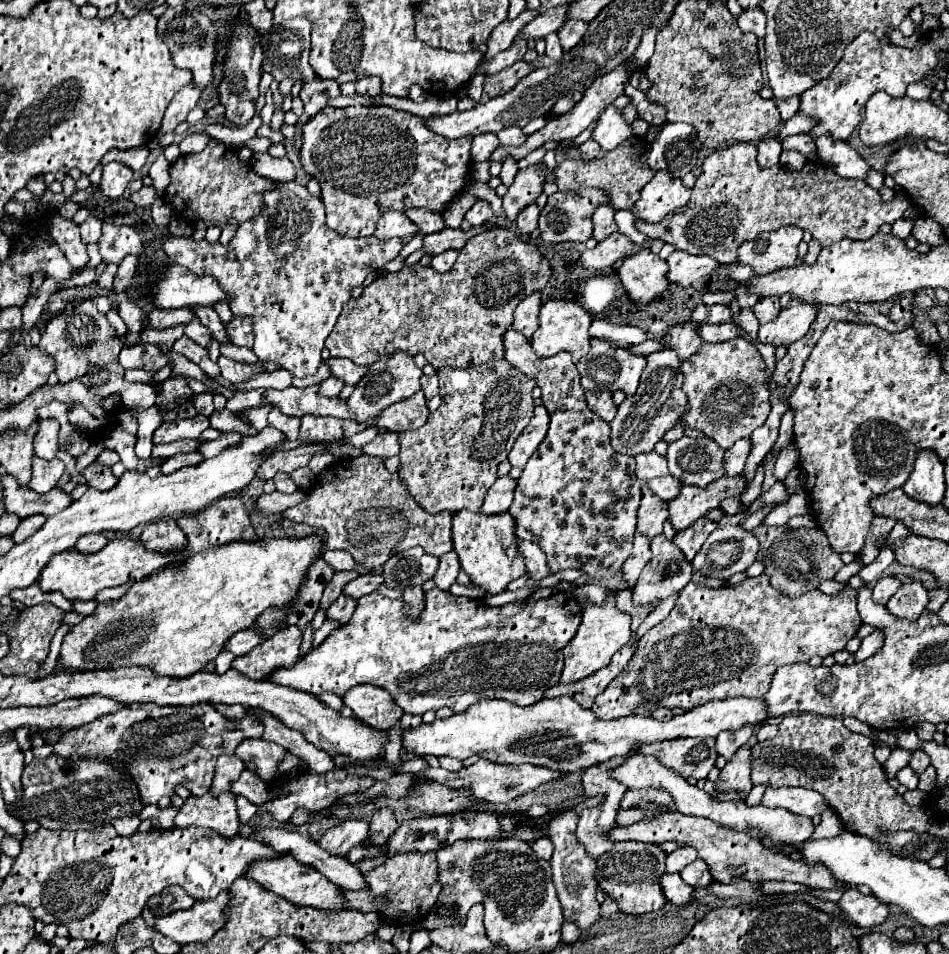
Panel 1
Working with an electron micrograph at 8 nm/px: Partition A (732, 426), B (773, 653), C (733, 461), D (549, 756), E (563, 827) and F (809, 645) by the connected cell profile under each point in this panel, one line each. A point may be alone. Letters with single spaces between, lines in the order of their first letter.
A
B F
C
D
E

